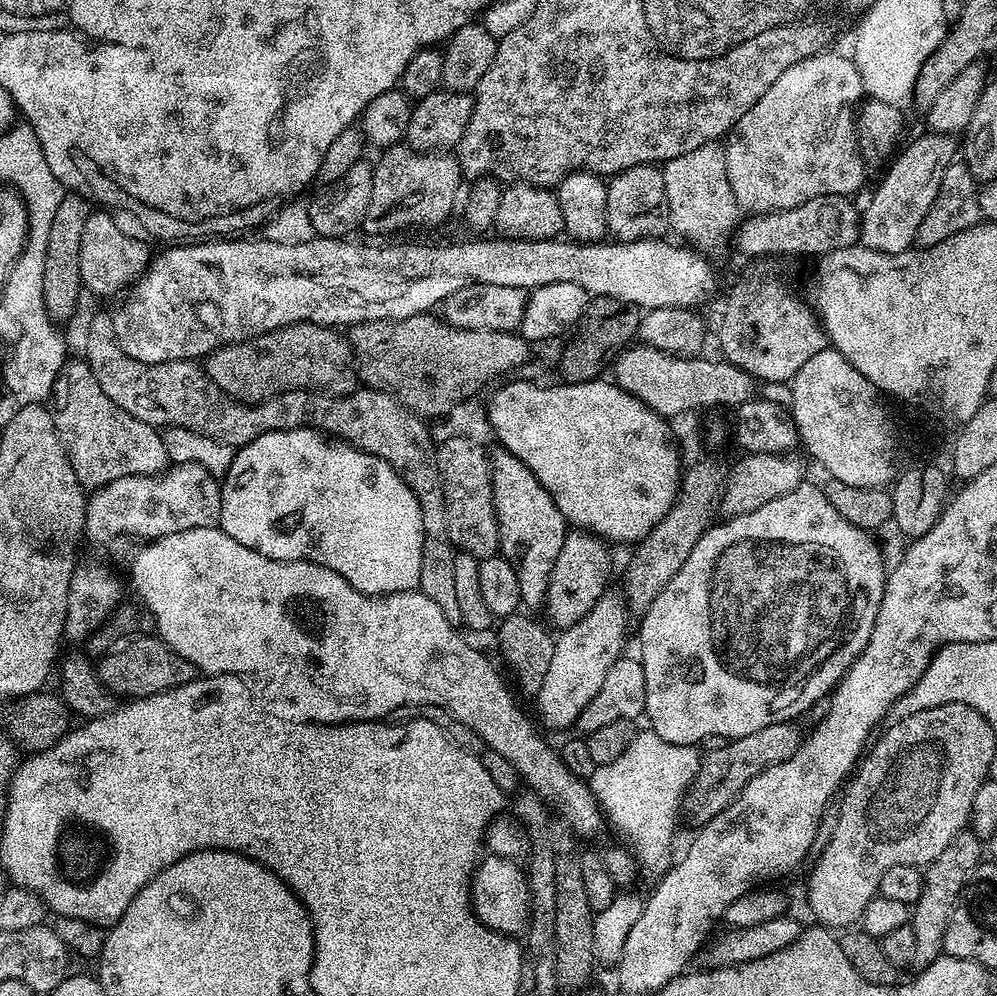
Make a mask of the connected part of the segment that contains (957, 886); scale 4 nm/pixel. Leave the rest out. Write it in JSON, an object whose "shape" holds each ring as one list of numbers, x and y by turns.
{"shape":[[971,830,960,832,923,869,922,890,916,904,910,908,910,923,914,930,914,939,918,946,914,949,914,960,911,964,913,969,919,970,930,966,944,952,944,938,946,936,946,926,950,922,952,909,960,902,960,892,968,880,969,874,981,863,980,856,981,837,974,835]]}

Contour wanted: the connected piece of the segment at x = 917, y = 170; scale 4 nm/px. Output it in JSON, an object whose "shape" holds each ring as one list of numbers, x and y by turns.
{"shape":[[927,135,910,141,904,149,901,147,895,153,894,159,887,165,888,173,881,178,880,185,873,190,868,205,863,205,860,213,859,243,865,248,879,252,907,252,913,247,918,234,918,226,922,226,922,218,926,218,930,206,934,206,934,198,938,198,938,186,942,186,942,174,946,166,953,163,958,156,958,144,957,141,955,144,952,136]]}

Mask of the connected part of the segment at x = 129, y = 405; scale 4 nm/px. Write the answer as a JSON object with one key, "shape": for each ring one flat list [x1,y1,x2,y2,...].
{"shape":[[107,311,100,312,88,324,88,333,84,336,83,359,87,360,90,370,94,370,94,378,98,378,98,386,108,395,110,402,126,414,138,418,142,422,151,424,160,430,185,428,203,436,214,438,223,444,239,446,248,444,267,432,278,430,294,430,295,428,315,428,329,438,340,442,347,442,352,447,362,450,371,456,382,458,408,484,408,491,418,498,419,508,422,510,422,526,424,527,424,541,422,542,422,566,420,567,420,586,418,591,426,594,426,598,434,598,438,606,442,606,442,614,453,622,459,621,458,598,454,598,454,558,457,549,452,547,448,537,448,523,446,510,448,503,444,501,444,483,442,474,438,470,436,457,437,445,432,444,432,436,423,419,411,412,401,400,396,400,388,392,379,392,377,388,367,386,357,387,349,396,326,396,322,392,310,390,290,390,286,394,278,394,274,398,265,400,262,404,244,404,232,396,225,396,224,391,208,376,203,367,194,360,171,360,147,364,138,362,138,358,130,358,122,346,118,346,112,317]]}

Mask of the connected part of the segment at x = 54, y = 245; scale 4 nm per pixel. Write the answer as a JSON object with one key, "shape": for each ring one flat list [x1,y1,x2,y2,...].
{"shape":[[68,192,62,202,58,202,58,211,50,225,50,238,46,242,44,302,45,310,53,322,70,319,76,312,76,303,80,300,82,285,78,254,82,250,82,230,86,230,89,211,90,204,85,197,76,192]]}

